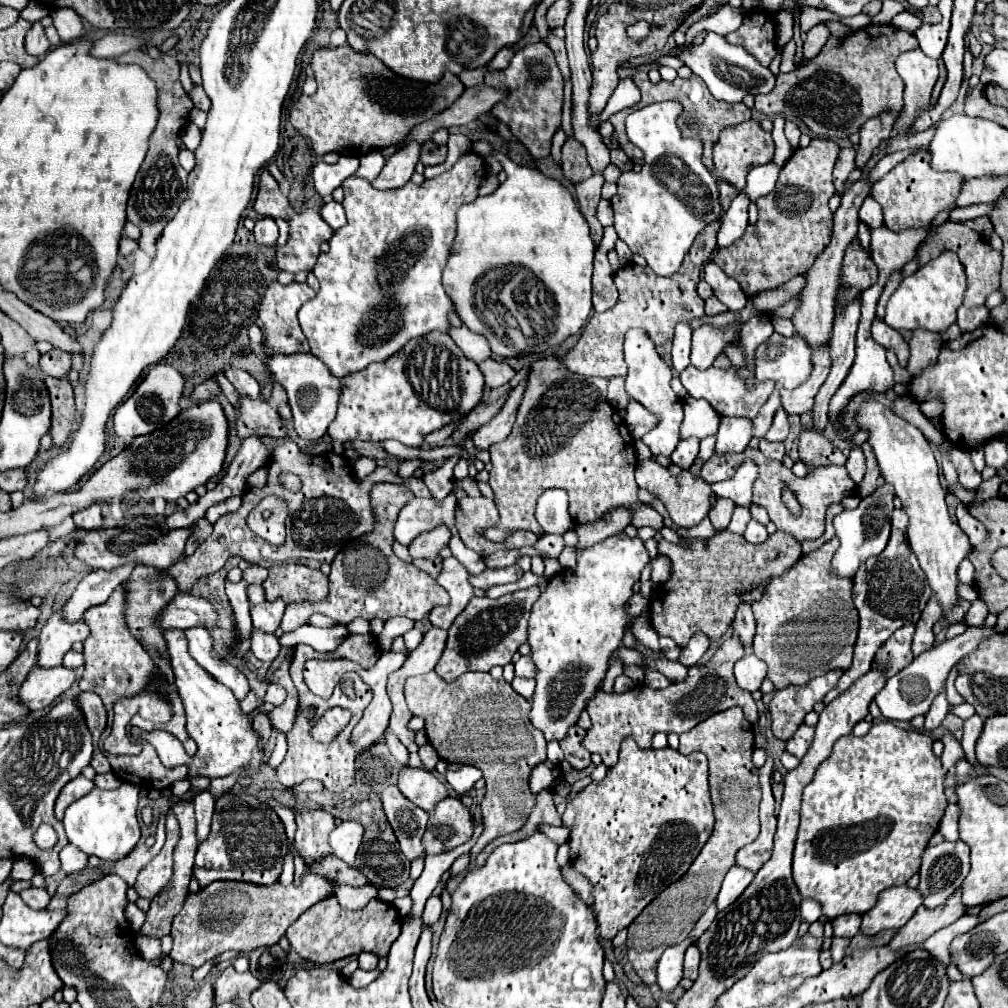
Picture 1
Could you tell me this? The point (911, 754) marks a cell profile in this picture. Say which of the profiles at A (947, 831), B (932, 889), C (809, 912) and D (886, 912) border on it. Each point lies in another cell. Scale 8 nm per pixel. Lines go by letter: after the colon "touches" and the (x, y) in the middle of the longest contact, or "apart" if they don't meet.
A: touches (941, 816)
B: touches (921, 858)
C: touches (816, 902)
D: touches (879, 894)

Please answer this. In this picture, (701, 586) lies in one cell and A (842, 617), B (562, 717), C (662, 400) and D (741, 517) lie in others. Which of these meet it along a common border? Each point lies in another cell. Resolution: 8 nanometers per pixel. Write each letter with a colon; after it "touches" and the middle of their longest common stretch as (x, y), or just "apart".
A: touches (775, 576)
B: touches (653, 628)
C: apart
D: touches (734, 532)

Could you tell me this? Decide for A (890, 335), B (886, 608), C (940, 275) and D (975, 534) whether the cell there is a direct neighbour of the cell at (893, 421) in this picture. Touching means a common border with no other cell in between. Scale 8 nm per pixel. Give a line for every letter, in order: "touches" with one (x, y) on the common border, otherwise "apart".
A: apart
B: touches (910, 547)
C: apart
D: touches (964, 533)

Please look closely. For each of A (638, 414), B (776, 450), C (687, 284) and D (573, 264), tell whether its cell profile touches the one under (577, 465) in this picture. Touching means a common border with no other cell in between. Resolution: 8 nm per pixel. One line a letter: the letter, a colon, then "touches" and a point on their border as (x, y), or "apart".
A: touches (628, 430)
B: apart
C: touches (578, 373)
D: touches (543, 355)

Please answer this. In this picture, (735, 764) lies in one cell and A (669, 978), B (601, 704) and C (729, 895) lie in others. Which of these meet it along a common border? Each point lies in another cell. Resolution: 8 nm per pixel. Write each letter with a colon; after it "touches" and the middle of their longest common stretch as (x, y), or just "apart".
A: touches (661, 956)
B: touches (717, 713)
C: touches (723, 880)

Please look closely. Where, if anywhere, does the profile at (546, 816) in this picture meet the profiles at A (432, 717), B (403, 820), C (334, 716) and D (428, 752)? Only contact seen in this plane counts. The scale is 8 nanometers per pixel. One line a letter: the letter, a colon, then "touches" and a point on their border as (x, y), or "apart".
A: touches (508, 833)
B: apart
C: apart
D: apart

